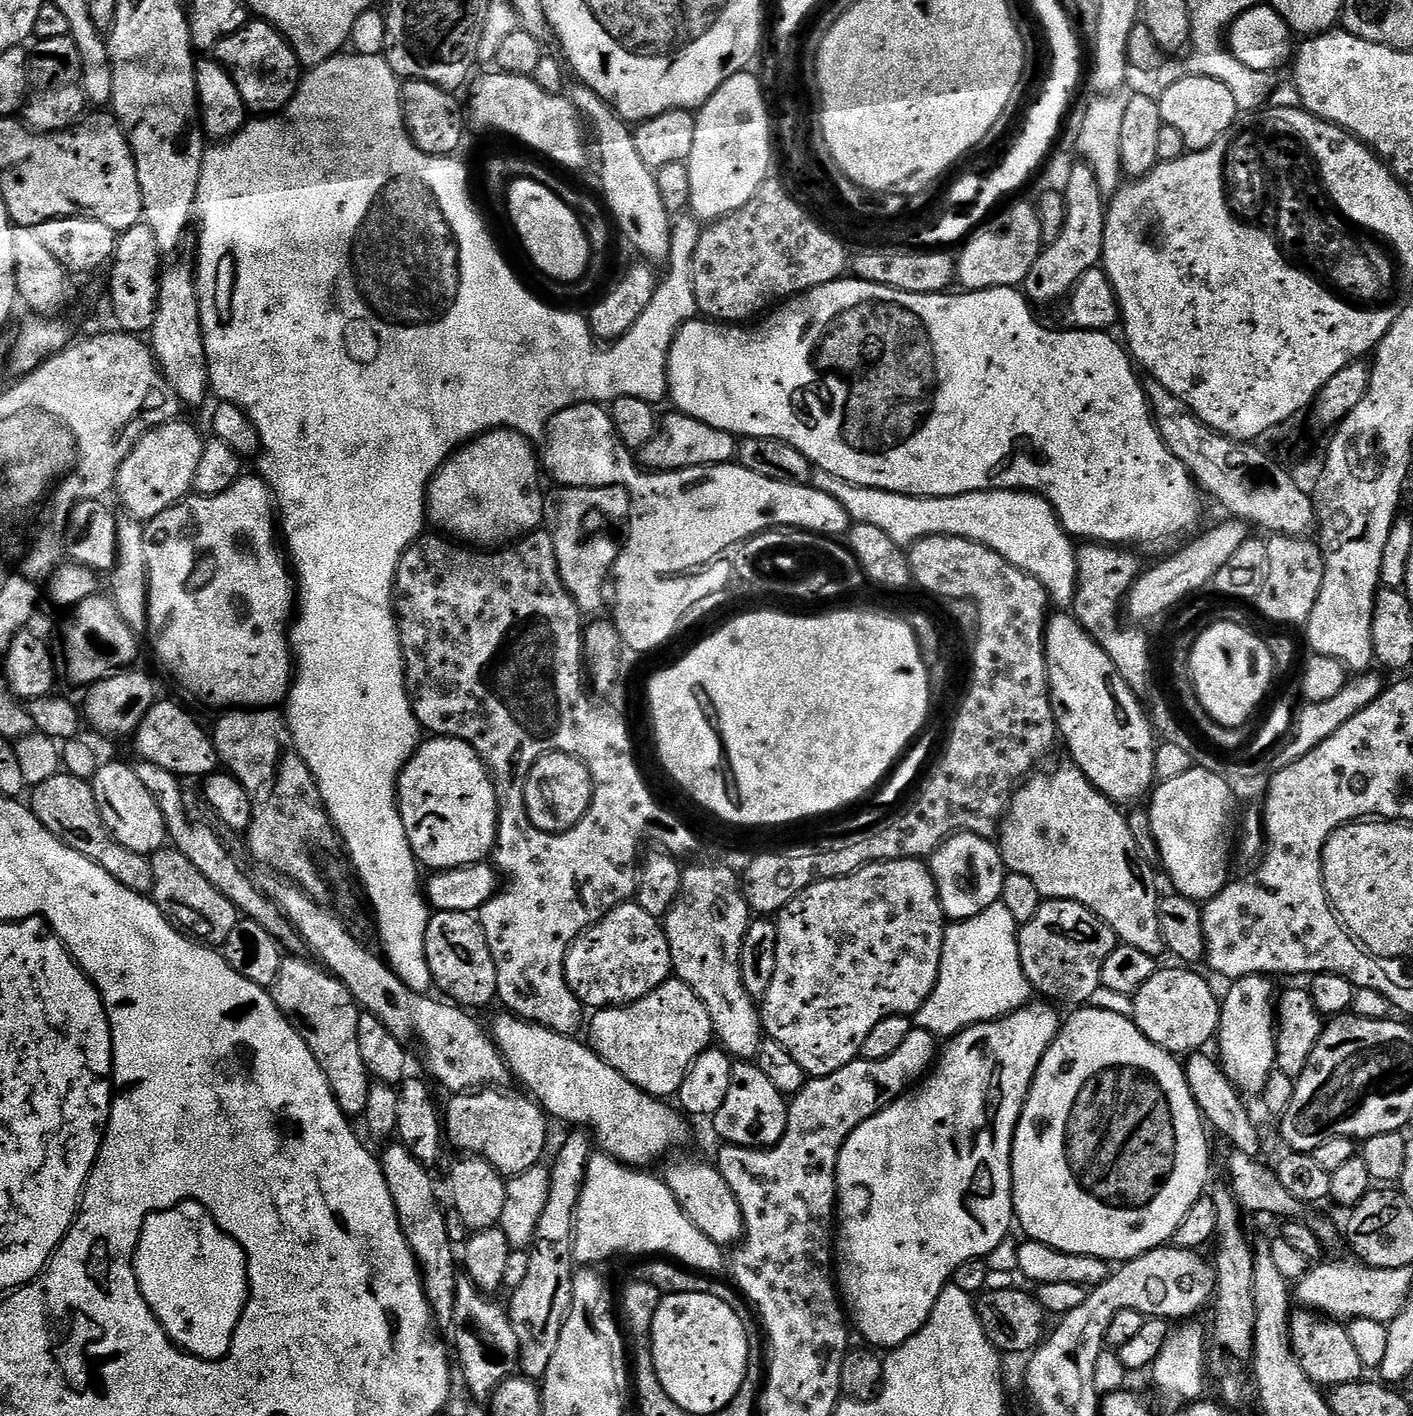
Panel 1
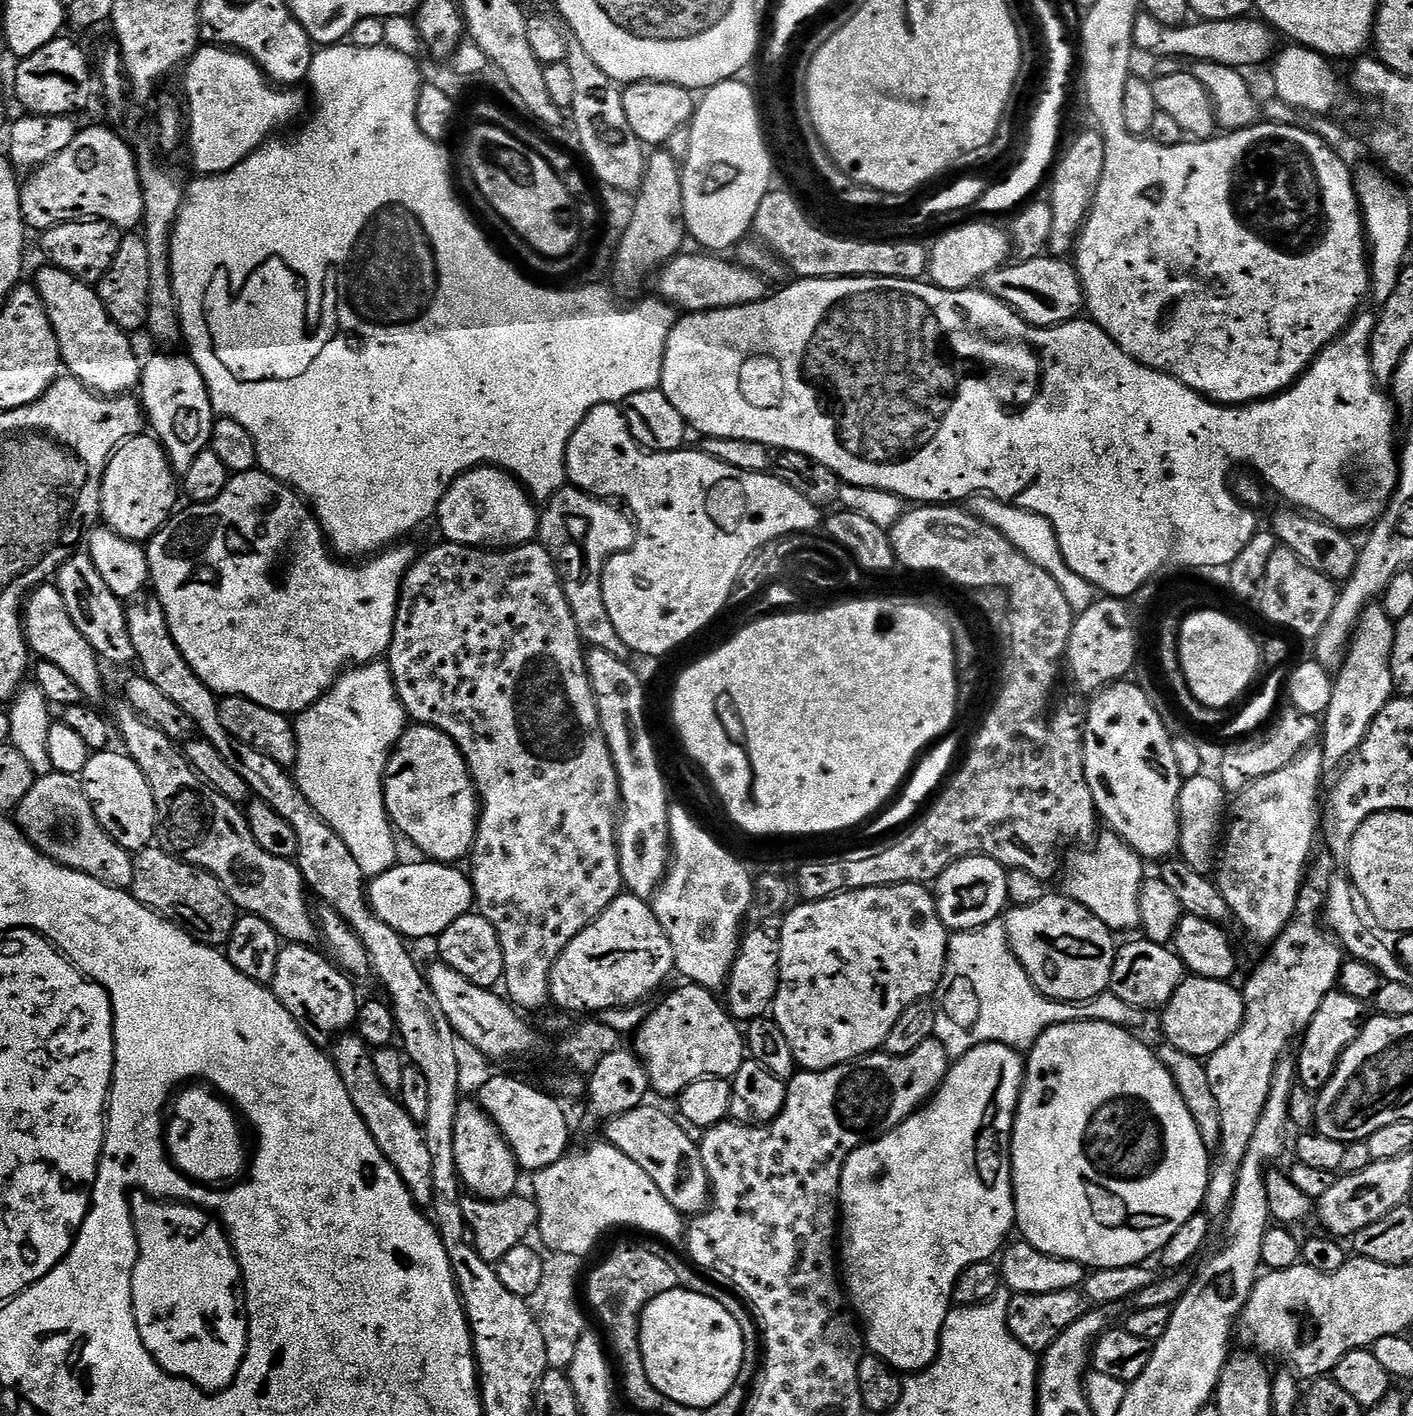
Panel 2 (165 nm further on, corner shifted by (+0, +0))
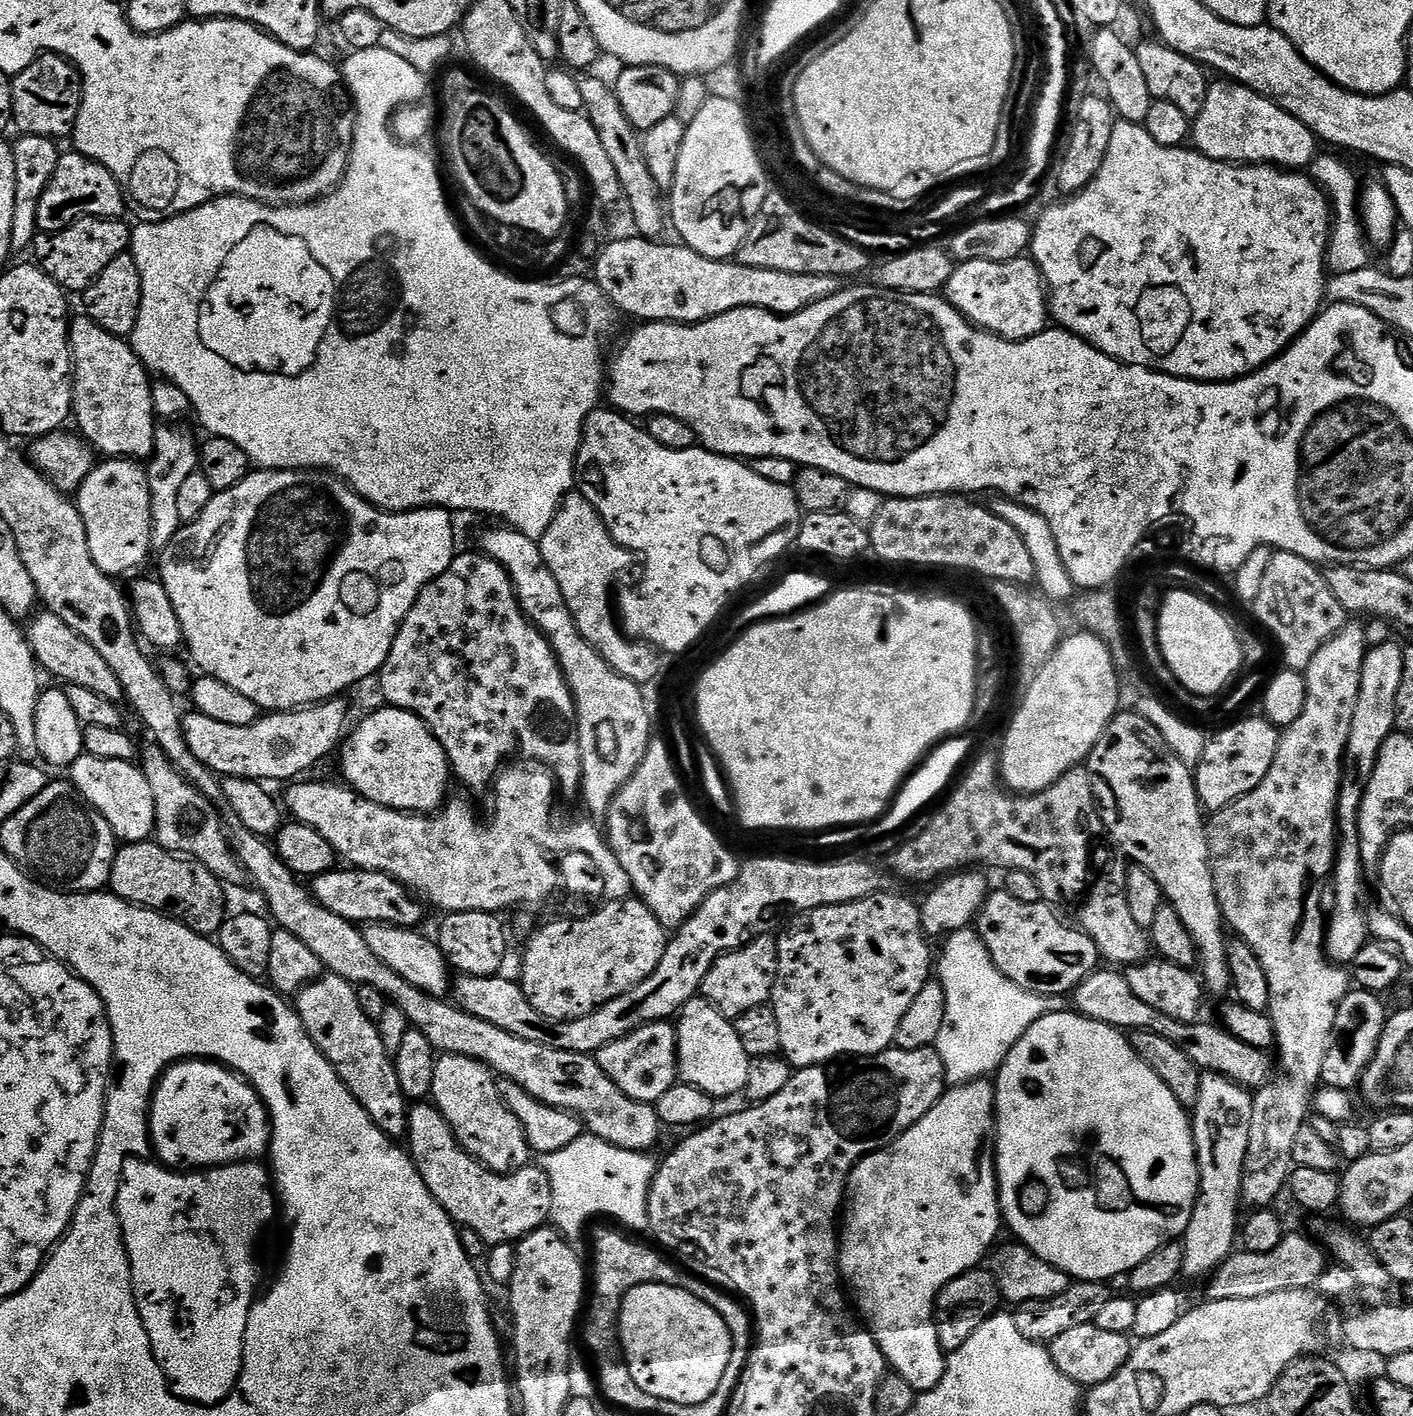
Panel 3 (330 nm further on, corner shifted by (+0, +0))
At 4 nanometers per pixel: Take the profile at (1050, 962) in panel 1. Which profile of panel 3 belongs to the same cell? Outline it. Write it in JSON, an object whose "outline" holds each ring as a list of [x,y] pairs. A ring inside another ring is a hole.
{"outline":[[[992,890],[974,921],[980,941],[990,950],[990,958],[1010,982],[1039,996],[1067,997],[1076,987],[1097,971],[1100,952],[1079,927],[1067,928],[1056,917],[1057,909],[1047,902],[1023,904],[1003,890]]]}

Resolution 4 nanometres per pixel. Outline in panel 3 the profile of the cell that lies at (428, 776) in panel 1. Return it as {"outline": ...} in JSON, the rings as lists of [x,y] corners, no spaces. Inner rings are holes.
{"outline":[[[380,706],[354,728],[347,733],[338,752],[347,787],[353,792],[399,812],[431,814],[445,803],[450,781],[448,755],[413,712]]]}

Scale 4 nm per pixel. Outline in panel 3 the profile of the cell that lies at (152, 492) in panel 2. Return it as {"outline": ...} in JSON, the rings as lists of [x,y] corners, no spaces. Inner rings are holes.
{"outline":[[[108,458],[100,463],[83,480],[74,502],[86,526],[94,566],[107,576],[121,578],[134,571],[153,551],[148,473],[143,463],[133,460]]]}

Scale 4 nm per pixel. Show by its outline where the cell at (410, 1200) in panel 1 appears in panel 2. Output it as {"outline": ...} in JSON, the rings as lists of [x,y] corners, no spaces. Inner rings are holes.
{"outline":[[[340,1034],[331,1045],[330,1055],[333,1066],[342,1078],[342,1086],[346,1086],[346,1094],[350,1094],[350,1102],[354,1102],[354,1110],[358,1110],[366,1122],[386,1162],[398,1170],[398,1178],[402,1178],[417,1206],[431,1205],[434,1198],[434,1162],[430,1159],[430,1150],[424,1141],[424,1129],[418,1121],[410,1118],[404,1105],[382,1086],[378,1074],[374,1074],[368,1045],[355,1034]]]}

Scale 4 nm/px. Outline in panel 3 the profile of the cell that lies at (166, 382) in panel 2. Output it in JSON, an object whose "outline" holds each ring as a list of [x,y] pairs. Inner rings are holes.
{"outline":[[[157,427],[154,438],[154,453],[146,464],[150,486],[150,510],[152,511],[152,547],[162,550],[174,538],[182,526],[178,518],[178,493],[190,474],[198,471],[198,444],[188,432],[180,428]]]}

